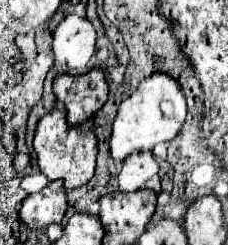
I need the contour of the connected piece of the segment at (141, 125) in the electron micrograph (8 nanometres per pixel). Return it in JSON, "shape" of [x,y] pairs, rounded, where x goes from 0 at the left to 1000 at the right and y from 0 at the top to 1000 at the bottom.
{"shape":[[[675,298],[667,314],[632,322],[605,363],[535,412],[518,437],[518,469],[491,502],[491,559],[482,559],[482,633],[500,657],[544,657],[570,624],[605,616],[667,616],[693,584],[754,576],[816,478],[816,404],[798,388],[789,347],[728,298]]]}

